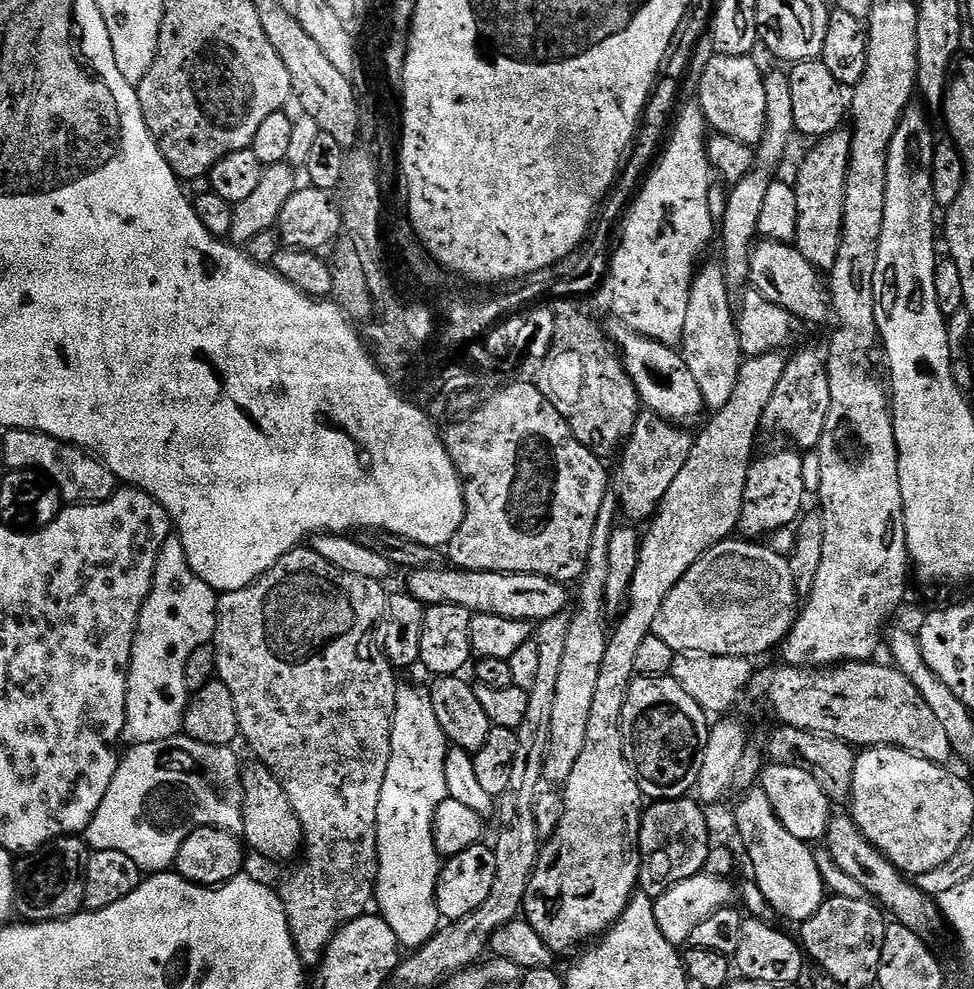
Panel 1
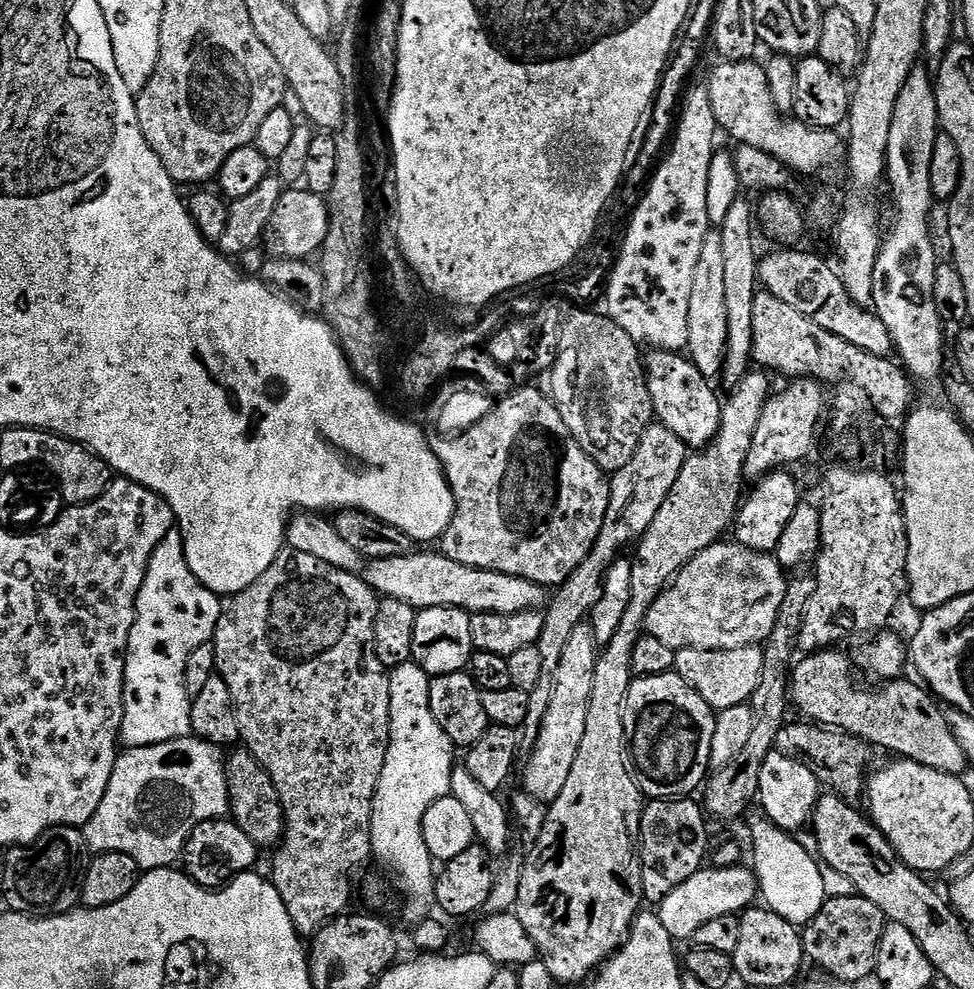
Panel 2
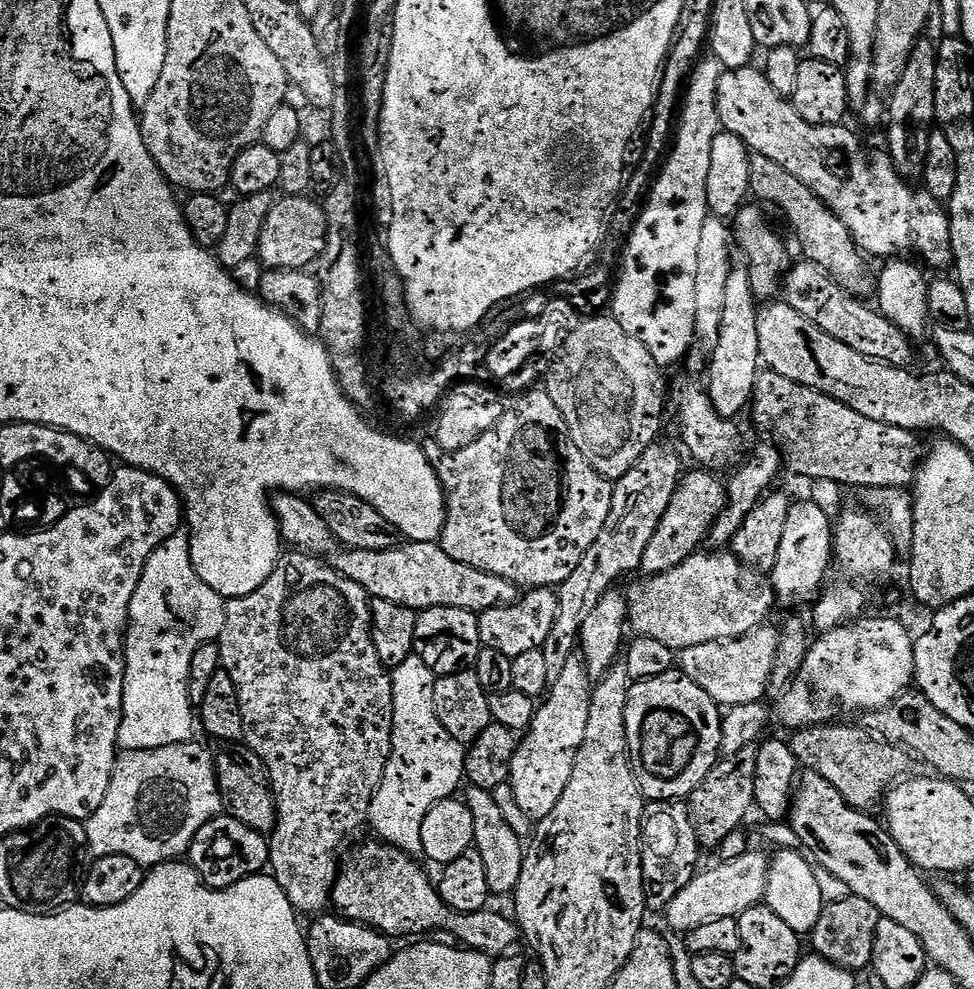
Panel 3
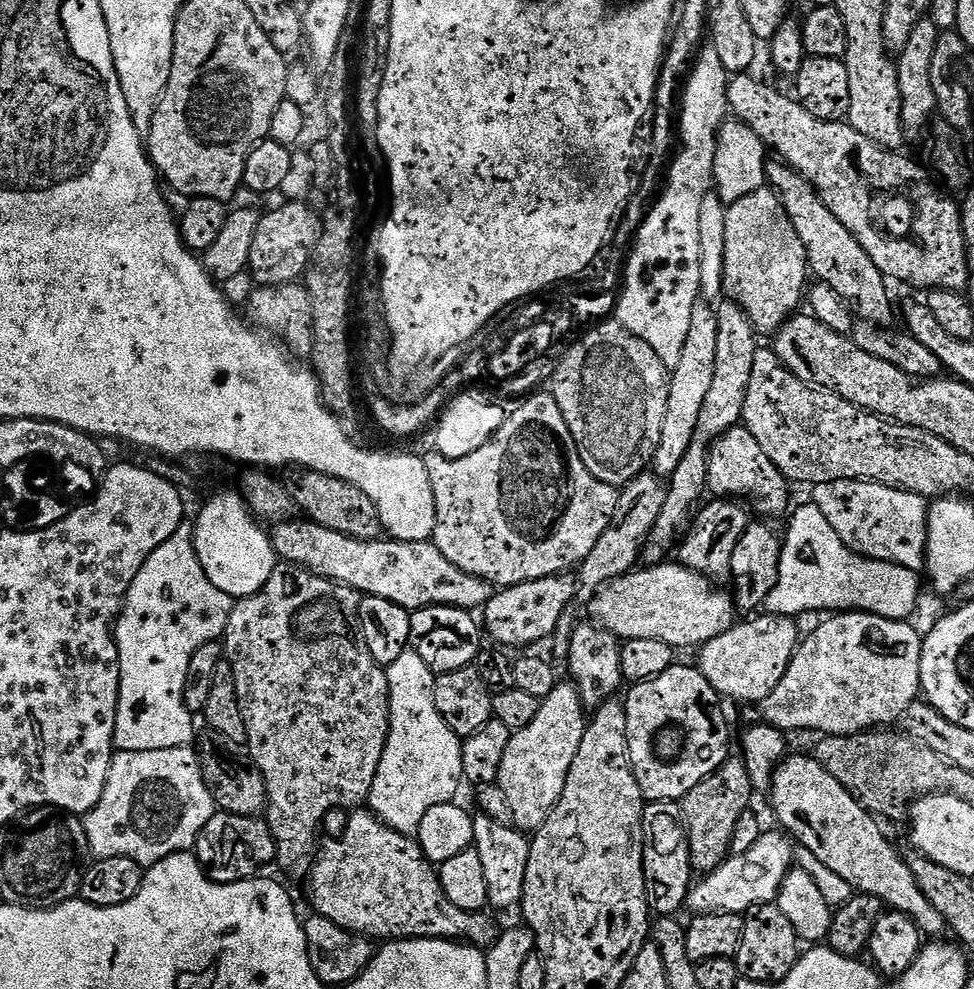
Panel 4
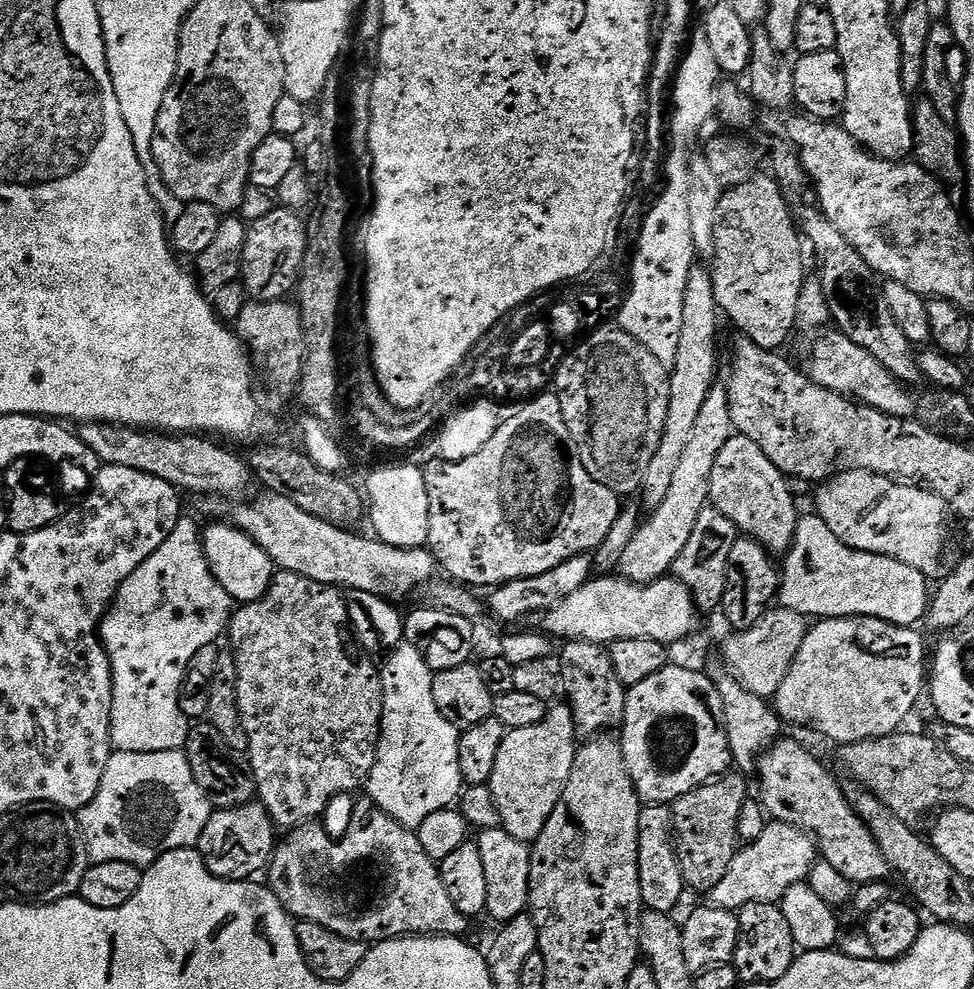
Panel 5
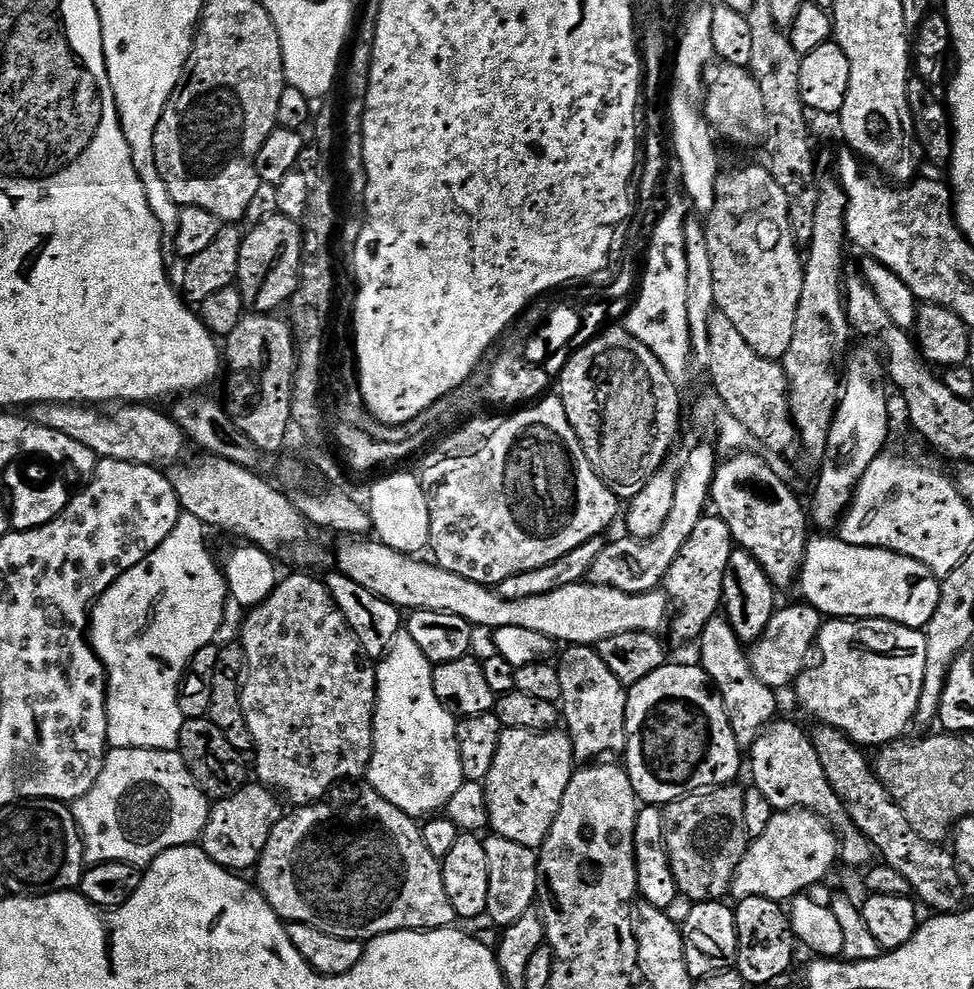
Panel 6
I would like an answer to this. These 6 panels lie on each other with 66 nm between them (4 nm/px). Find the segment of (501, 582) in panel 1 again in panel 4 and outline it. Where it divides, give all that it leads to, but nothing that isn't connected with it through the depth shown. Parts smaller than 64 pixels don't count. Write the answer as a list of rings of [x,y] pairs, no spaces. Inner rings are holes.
[[[299,519],[287,520],[283,526],[276,526],[271,529],[272,548],[276,551],[277,557],[281,561],[296,564],[299,568],[306,569],[307,572],[313,572],[315,576],[321,576],[327,580],[333,580],[339,584],[345,584],[348,588],[352,588],[355,592],[359,592],[366,596],[374,598],[386,598],[386,602],[394,602],[398,606],[415,610],[417,608],[431,608],[433,604],[447,604],[450,608],[467,608],[469,610],[483,609],[494,591],[493,585],[487,584],[485,580],[474,578],[470,574],[466,574],[462,570],[458,570],[458,566],[454,566],[454,562],[446,562],[446,557],[442,555],[442,550],[438,550],[431,540],[393,540],[391,538],[381,538],[379,540],[358,540],[350,538],[346,534],[338,534],[338,530],[326,530],[326,526],[321,524],[313,524],[311,522],[303,522],[300,524]]]

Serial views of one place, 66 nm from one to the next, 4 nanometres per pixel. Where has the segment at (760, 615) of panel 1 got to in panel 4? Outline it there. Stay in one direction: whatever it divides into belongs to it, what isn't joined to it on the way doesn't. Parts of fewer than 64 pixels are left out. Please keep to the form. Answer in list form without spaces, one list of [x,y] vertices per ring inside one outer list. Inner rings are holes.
[[[679,562],[644,566],[639,570],[627,572],[616,580],[609,580],[604,587],[597,590],[591,600],[587,601],[586,608],[593,616],[589,617],[599,627],[612,632],[621,641],[634,638],[658,638],[658,642],[666,642],[673,650],[692,647],[695,649],[699,645],[710,642],[710,638],[718,638],[718,634],[732,627],[738,616],[735,603],[725,589],[723,592],[713,581],[705,580],[703,576],[699,576],[697,572],[684,567]]]

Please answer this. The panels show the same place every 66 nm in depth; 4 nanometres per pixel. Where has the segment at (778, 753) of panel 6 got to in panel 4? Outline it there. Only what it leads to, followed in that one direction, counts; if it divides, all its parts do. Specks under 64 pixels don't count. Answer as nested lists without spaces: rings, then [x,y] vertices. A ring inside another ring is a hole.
[[[811,755],[784,757],[772,780],[772,812],[781,829],[797,845],[810,850],[819,862],[828,866],[834,874],[844,878],[852,890],[882,901],[891,911],[901,912],[920,927],[928,938],[945,935],[946,925],[942,914],[930,906],[930,902],[918,890],[912,871],[896,853],[886,833],[880,829],[881,821],[867,812],[858,801],[820,765]]]

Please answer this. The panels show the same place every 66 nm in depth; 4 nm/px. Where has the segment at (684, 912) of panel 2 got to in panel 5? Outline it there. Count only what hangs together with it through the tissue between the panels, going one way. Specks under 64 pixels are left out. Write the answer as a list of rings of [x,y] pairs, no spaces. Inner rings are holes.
[[[769,821],[761,837],[737,851],[725,877],[712,888],[711,903],[717,908],[735,912],[758,901],[779,903],[787,890],[809,877],[817,858],[815,839],[808,833],[795,829],[792,824]]]

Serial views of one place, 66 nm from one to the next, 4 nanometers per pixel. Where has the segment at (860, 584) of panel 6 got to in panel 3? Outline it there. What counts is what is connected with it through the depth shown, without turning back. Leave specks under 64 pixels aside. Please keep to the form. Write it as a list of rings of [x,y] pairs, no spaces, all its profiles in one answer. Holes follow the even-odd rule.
[[[804,498],[791,505],[786,514],[786,530],[782,533],[782,543],[778,545],[778,558],[774,562],[770,573],[770,583],[774,589],[777,601],[785,600],[788,604],[804,604],[815,601],[818,593],[825,587],[829,579],[828,568],[833,567],[834,557],[832,554],[832,537],[834,535],[834,524],[829,516],[822,512],[821,507],[810,498]]]

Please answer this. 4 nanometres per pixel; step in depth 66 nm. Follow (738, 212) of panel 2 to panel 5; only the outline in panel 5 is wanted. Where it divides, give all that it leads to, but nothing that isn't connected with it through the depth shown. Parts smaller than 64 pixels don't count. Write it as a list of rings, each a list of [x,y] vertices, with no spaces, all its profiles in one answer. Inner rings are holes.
[[[717,382],[713,384],[710,394],[706,394],[706,402],[698,413],[694,431],[690,433],[690,443],[674,470],[670,491],[657,508],[651,509],[652,517],[649,520],[647,517],[641,523],[634,538],[626,542],[626,550],[622,550],[618,572],[623,579],[635,584],[649,584],[654,580],[665,579],[671,573],[678,554],[682,554],[690,534],[694,534],[694,522],[698,522],[698,514],[709,507],[710,474],[714,470],[714,458],[718,458],[718,450],[730,442],[733,434],[728,390],[723,383]]]

